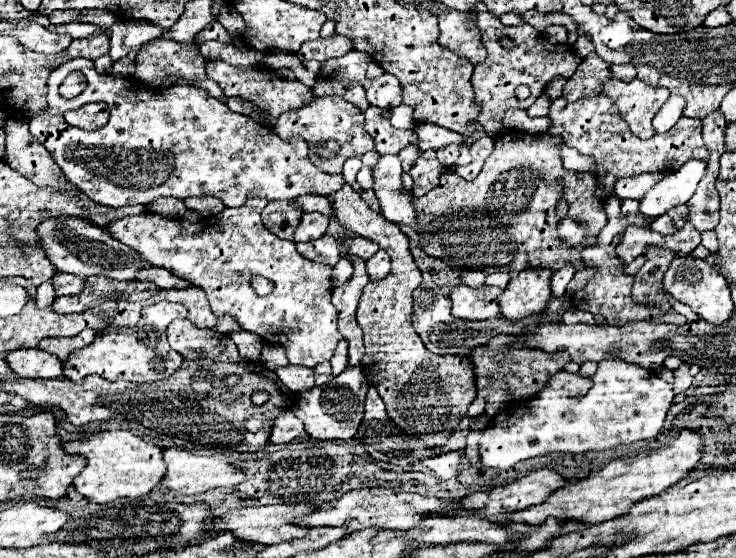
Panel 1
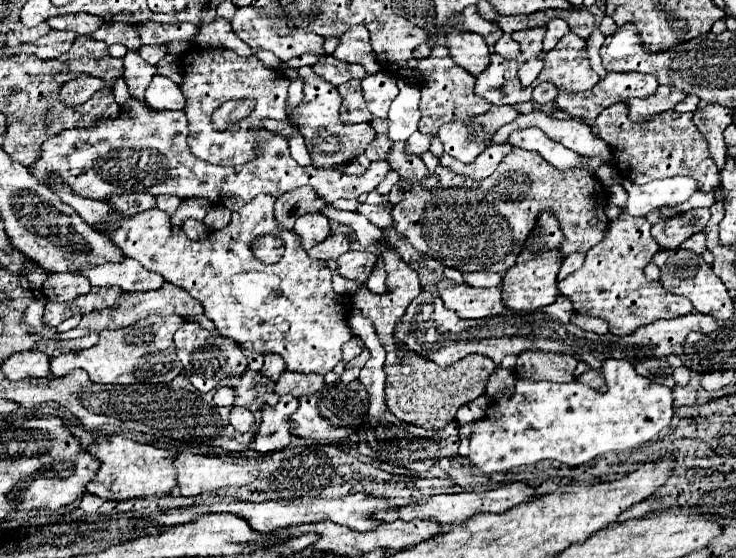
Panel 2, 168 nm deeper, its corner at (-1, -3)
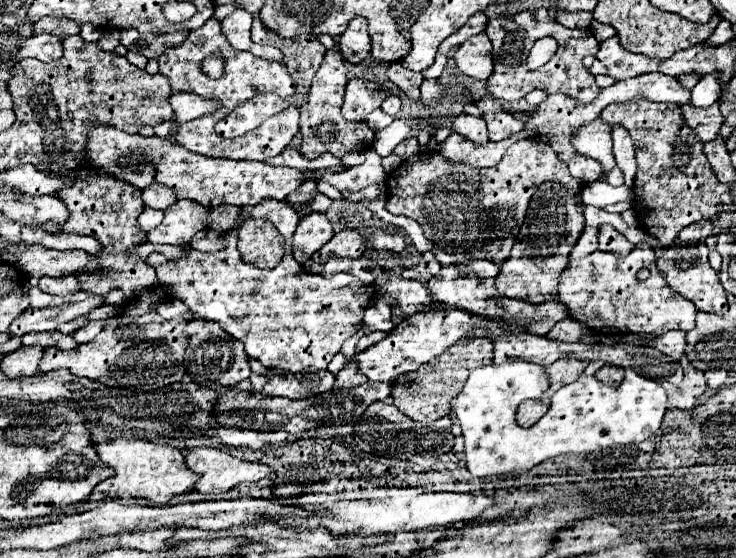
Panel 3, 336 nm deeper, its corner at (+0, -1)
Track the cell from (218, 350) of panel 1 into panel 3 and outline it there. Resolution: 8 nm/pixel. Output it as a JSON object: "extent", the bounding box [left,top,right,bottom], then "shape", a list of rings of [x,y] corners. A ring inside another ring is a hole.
{"extent":[184,319,250,387],"shape":[[[194,319],[186,325],[186,333],[190,335],[190,345],[184,355],[184,367],[190,375],[190,381],[194,381],[200,387],[234,387],[240,381],[250,377],[250,365],[248,355],[244,351],[244,345],[230,337],[224,329],[220,329],[218,323],[206,321],[206,319]],[[232,353],[232,357],[230,357]]]}

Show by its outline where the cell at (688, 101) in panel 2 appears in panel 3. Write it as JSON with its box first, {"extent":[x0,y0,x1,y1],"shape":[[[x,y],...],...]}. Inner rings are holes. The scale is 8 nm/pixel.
{"extent":[692,73,720,107],"shape":[[[720,73],[704,75],[698,85],[692,89],[692,105],[708,107],[720,97]]]}

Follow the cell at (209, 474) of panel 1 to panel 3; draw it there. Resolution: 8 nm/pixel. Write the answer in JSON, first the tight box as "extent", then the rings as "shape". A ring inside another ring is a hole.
{"extent":[186,449,270,493],"shape":[[[190,449],[186,455],[186,465],[200,475],[196,491],[200,493],[226,493],[238,483],[260,481],[270,473],[270,467],[264,463],[250,463],[232,457],[220,449]]]}

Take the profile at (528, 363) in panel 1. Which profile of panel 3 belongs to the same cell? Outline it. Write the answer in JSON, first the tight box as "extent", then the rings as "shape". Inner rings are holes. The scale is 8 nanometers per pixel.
{"extent":[546,357,588,393],"shape":[[[570,357],[558,359],[552,365],[548,365],[546,371],[548,371],[548,377],[550,377],[550,391],[554,393],[560,387],[576,381],[582,375],[582,371],[586,369],[586,365],[588,365],[588,361],[570,359]]]}

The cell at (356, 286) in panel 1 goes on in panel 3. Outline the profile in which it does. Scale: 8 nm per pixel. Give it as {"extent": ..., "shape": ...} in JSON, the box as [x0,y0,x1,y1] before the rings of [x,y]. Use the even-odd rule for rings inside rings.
{"extent":[336,363,368,389],"shape":[[[346,363],[344,369],[340,369],[340,373],[336,375],[336,387],[342,389],[342,387],[358,387],[358,385],[364,385],[368,379],[364,375],[358,373],[356,369],[356,363]]]}

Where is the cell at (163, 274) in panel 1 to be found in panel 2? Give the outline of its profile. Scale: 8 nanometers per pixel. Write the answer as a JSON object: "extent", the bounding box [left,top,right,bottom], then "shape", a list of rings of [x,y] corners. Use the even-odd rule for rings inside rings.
{"extent":[79,259,165,291],"shape":[[[125,259],[123,263],[105,263],[101,267],[89,267],[89,271],[79,273],[85,275],[95,287],[117,285],[123,291],[149,291],[159,289],[165,283],[159,273],[141,267],[133,259]]]}

